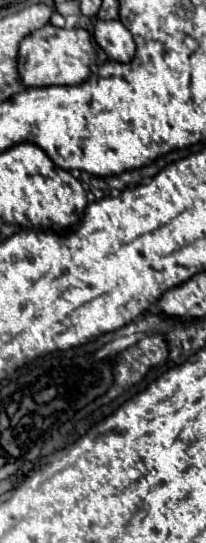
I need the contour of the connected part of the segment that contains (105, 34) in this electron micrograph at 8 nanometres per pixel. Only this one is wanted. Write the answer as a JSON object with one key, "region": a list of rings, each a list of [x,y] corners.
{"region":[[[99,21],[95,41],[113,61],[129,63],[135,57],[135,41],[121,21]]]}

